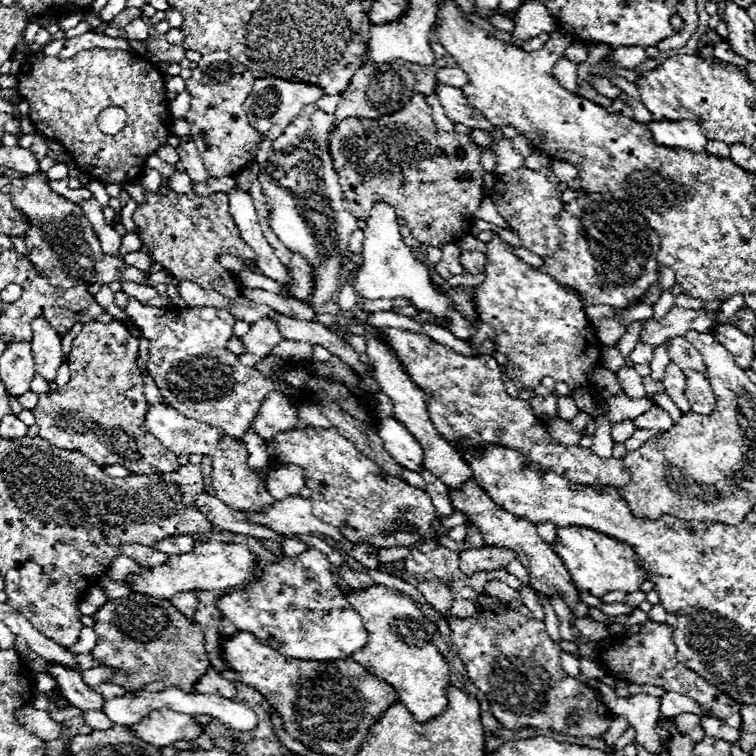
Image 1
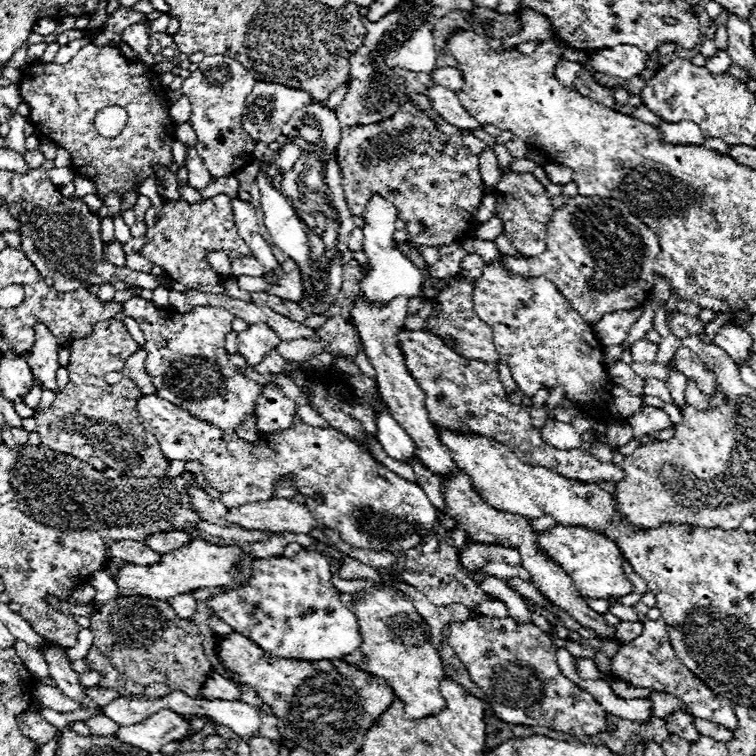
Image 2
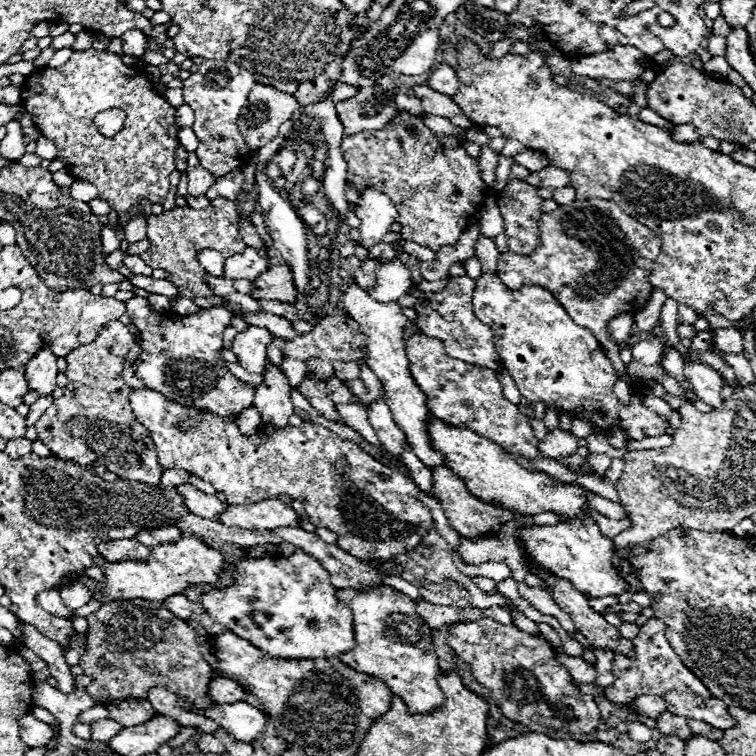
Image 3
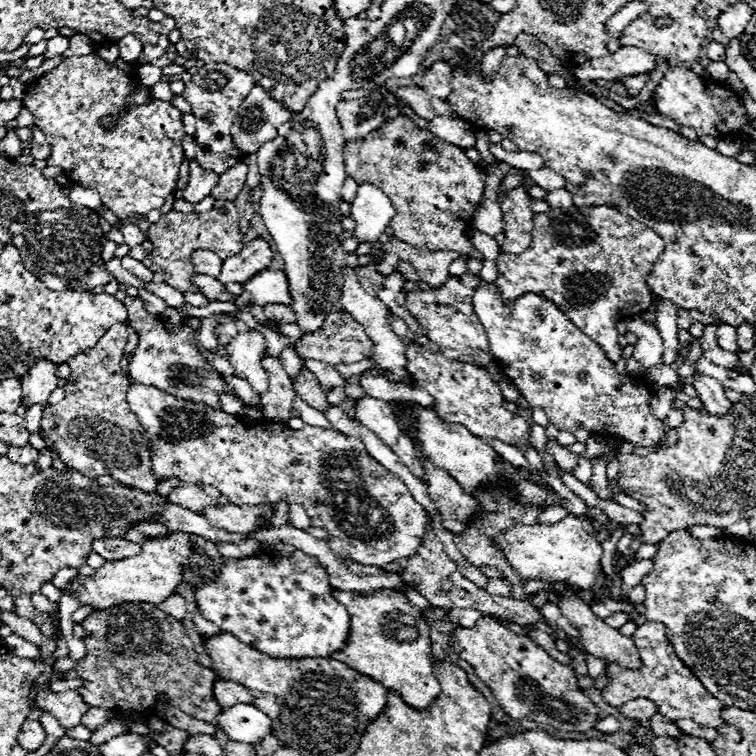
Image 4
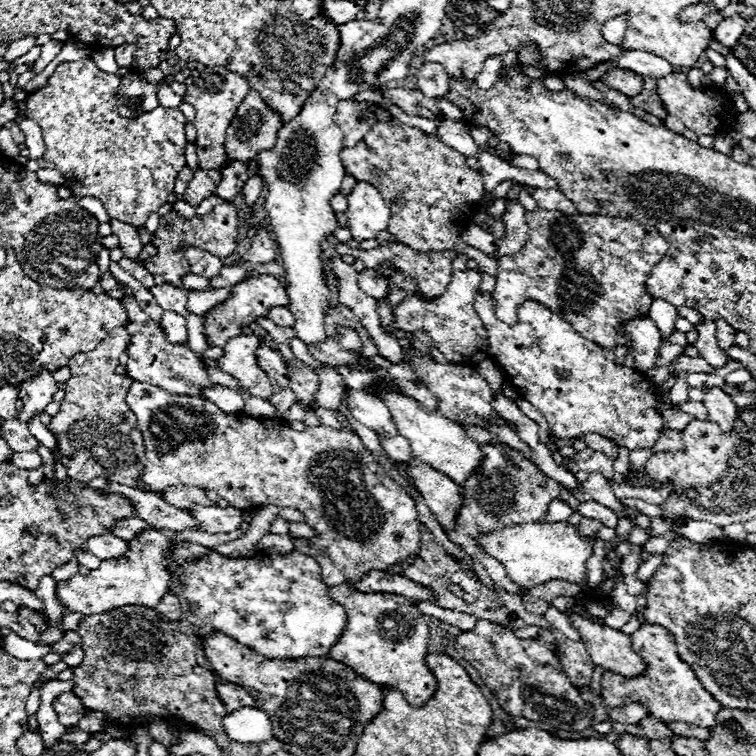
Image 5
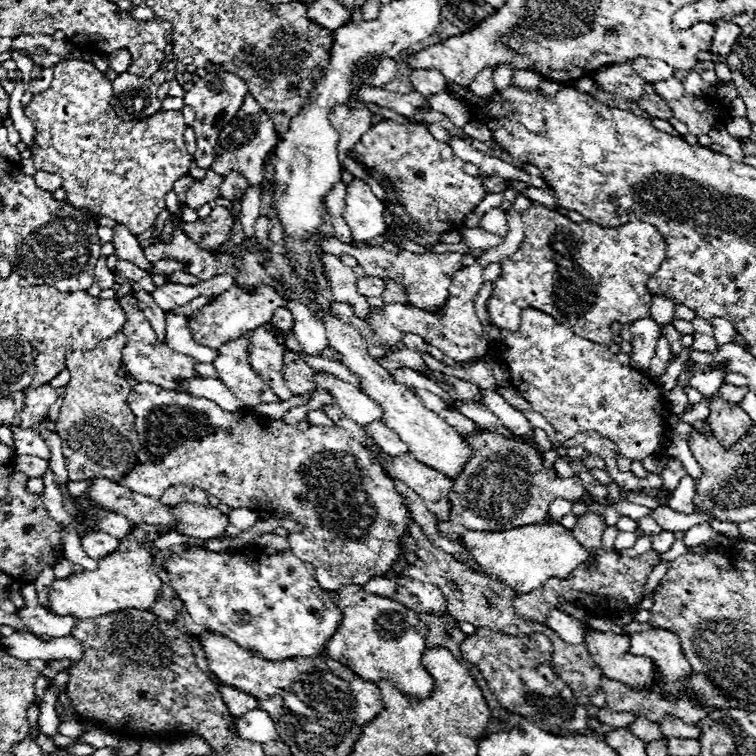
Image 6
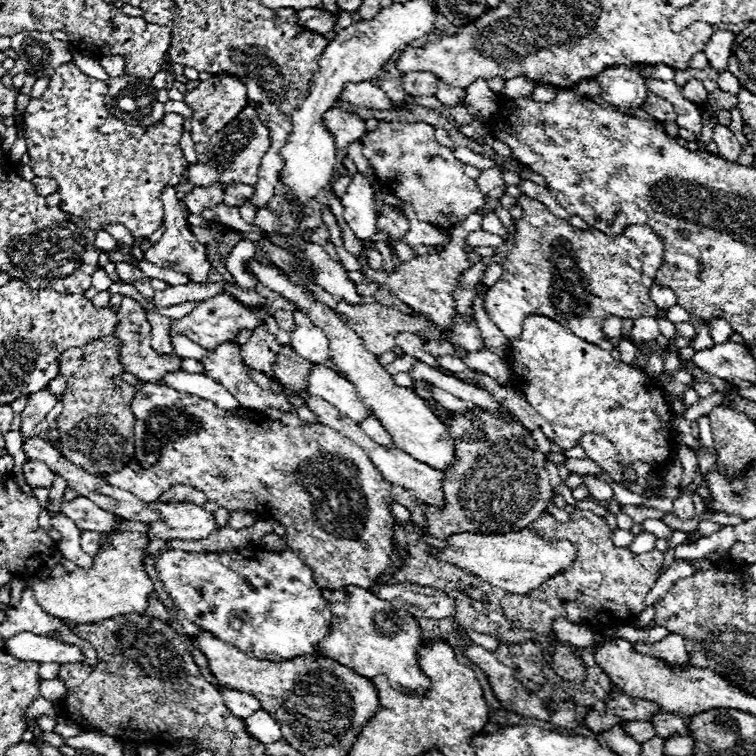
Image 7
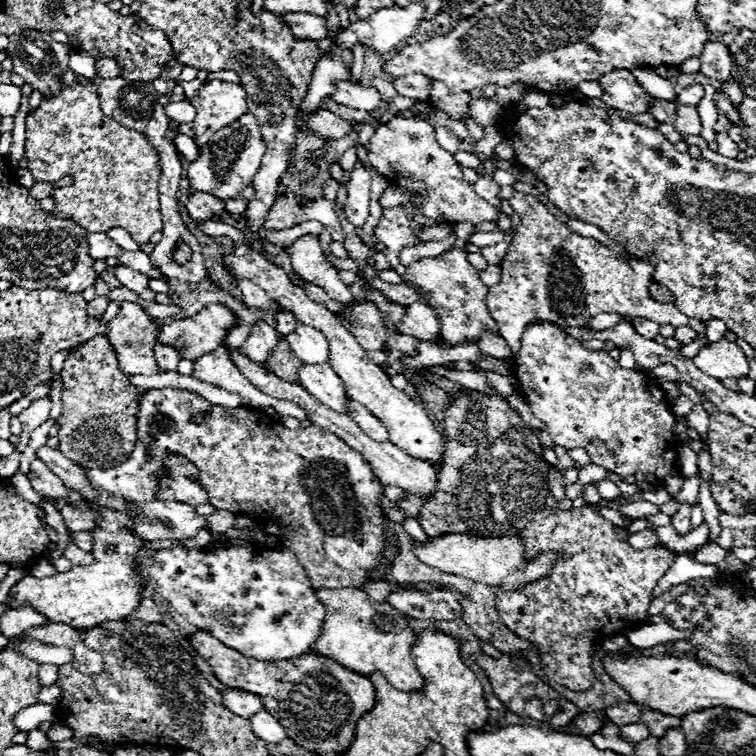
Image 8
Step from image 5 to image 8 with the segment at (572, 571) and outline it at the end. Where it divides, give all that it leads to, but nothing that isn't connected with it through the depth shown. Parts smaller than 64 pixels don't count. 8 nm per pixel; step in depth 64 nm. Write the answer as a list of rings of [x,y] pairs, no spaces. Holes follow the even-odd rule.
[[[442,534],[428,538],[424,544],[414,540],[414,554],[430,568],[438,568],[448,574],[458,574],[470,578],[474,582],[490,584],[490,586],[504,586],[504,588],[522,588],[528,582],[546,576],[556,560],[556,554],[540,554],[536,562],[526,562],[522,552],[522,542],[518,536],[504,536],[504,538],[476,538],[470,534]]]

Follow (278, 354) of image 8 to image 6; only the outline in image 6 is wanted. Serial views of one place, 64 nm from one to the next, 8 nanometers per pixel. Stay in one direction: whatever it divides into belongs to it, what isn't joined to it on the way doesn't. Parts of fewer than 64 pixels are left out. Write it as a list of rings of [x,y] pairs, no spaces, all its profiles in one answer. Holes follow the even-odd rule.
[[[286,350],[282,362],[282,376],[292,394],[302,396],[314,388],[314,368],[308,362],[304,362],[302,356],[298,356],[292,350]]]

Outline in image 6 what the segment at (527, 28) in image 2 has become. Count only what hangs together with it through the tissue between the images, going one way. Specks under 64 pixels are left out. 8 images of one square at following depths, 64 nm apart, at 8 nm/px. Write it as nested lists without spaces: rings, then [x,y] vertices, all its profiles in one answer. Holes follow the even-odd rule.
[[[484,70],[482,74],[478,74],[478,78],[474,78],[474,82],[470,82],[470,92],[482,100],[486,100],[486,96],[492,96],[494,86],[492,86],[492,70]]]

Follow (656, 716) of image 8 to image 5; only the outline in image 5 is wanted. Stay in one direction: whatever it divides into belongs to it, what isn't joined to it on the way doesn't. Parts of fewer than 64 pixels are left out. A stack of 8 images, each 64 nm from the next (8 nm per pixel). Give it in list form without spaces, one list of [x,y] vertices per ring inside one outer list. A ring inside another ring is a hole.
[[[670,722],[666,724],[674,734],[678,736],[688,736],[688,738],[698,738],[698,740],[706,740],[708,738],[708,730],[704,728],[696,728],[694,724],[684,724],[684,722]]]

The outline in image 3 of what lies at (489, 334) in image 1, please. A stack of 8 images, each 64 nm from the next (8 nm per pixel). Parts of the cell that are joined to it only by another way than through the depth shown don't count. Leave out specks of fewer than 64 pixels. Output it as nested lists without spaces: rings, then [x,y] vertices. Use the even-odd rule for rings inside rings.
[[[366,188],[352,210],[360,218],[360,244],[366,248],[382,242],[382,236],[390,232],[390,226],[396,220],[396,208],[390,198],[374,188]],[[382,260],[376,270],[376,286],[368,290],[378,302],[396,302],[412,288],[410,272],[400,260]]]

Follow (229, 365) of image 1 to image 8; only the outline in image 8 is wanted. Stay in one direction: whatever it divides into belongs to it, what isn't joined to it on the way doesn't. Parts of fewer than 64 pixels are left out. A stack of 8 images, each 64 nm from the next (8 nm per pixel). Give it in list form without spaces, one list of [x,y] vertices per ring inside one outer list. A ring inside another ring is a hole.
[[[122,302],[118,314],[108,322],[108,332],[106,332],[108,344],[114,348],[116,352],[116,360],[118,360],[118,368],[122,370],[122,374],[144,374],[144,376],[152,376],[158,374],[158,364],[154,358],[154,342],[156,342],[156,324],[152,324],[148,320],[148,316],[144,314],[144,310],[134,304],[134,302]]]

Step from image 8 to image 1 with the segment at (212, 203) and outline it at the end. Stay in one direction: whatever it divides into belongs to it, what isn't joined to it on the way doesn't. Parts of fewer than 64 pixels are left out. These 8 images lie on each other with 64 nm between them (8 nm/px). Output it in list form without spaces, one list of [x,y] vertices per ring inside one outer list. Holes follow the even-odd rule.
[[[182,138],[180,140],[178,156],[180,156],[180,162],[184,164],[184,170],[186,170],[186,174],[190,176],[192,182],[206,182],[210,178],[210,174],[206,172],[204,164],[202,164],[202,158],[200,158],[200,152],[196,150],[196,144],[192,142],[192,138]]]

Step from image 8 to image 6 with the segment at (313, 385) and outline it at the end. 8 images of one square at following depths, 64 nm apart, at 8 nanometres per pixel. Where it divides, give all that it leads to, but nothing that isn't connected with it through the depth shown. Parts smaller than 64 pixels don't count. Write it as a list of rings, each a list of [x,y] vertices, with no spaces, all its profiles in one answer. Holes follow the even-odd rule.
[[[316,372],[316,386],[310,394],[314,392],[330,392],[336,406],[354,422],[358,422],[360,426],[374,422],[374,420],[382,420],[382,408],[378,404],[374,404],[366,394],[362,394],[360,388],[336,378],[334,374]]]

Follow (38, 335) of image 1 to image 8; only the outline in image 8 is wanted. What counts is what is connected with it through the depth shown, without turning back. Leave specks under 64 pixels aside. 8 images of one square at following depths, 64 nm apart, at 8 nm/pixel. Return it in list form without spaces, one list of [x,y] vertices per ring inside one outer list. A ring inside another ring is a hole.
[[[42,398],[42,400],[36,400],[32,402],[22,414],[18,414],[18,420],[22,422],[22,434],[20,434],[20,448],[24,448],[30,440],[30,432],[34,428],[38,428],[42,422],[48,420],[48,414],[50,414],[50,408],[52,408],[52,402],[50,398]]]

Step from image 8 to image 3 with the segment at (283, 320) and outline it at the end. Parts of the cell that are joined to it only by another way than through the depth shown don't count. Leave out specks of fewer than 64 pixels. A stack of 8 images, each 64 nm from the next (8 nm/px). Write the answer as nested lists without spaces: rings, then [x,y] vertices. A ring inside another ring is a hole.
[[[260,300],[260,306],[270,312],[270,314],[278,314],[280,318],[286,318],[290,322],[300,320],[298,310],[292,304],[284,304],[284,302],[276,302],[276,300]]]

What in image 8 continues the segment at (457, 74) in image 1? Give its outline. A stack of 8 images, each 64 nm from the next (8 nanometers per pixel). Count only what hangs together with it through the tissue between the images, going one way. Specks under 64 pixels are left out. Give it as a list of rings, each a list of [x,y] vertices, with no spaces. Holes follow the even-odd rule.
[[[406,74],[400,78],[394,78],[394,90],[398,96],[406,96],[412,100],[428,100],[430,80],[422,74]]]

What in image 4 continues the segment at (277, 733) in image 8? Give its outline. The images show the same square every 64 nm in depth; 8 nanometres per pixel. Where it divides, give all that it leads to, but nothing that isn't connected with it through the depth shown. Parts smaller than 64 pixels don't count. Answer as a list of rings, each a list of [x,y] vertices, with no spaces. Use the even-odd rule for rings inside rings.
[[[252,704],[224,708],[218,716],[218,724],[230,736],[230,740],[244,744],[256,744],[270,734],[270,718]]]

